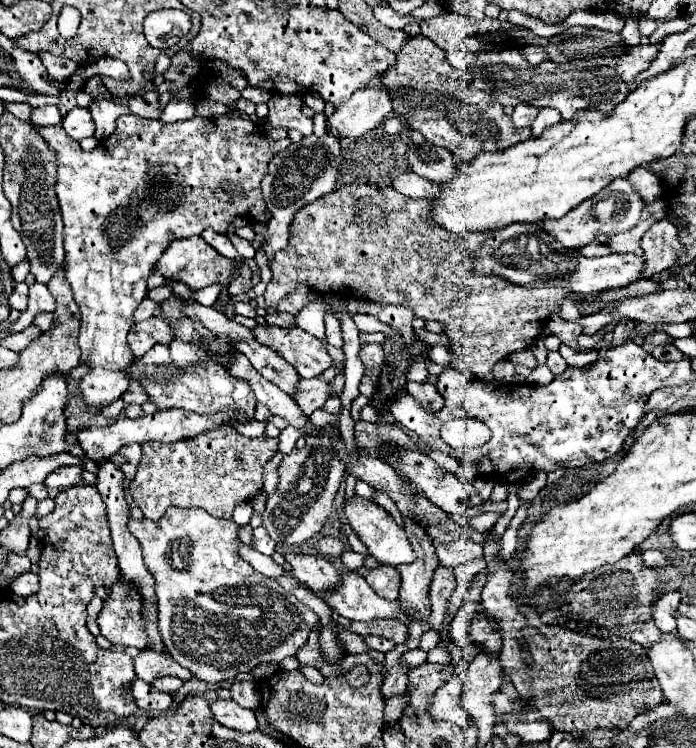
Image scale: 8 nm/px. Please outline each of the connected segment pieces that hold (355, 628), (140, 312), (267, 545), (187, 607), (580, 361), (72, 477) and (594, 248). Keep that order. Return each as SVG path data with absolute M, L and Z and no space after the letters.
M384 618L384 620L372 620L372 622L352 622L350 624L350 632L356 634L376 634L382 638L388 638L396 644L406 642L408 634L406 634L406 624L396 620L396 618Z
M144 298L144 302L136 308L136 314L132 314L132 324L138 324L142 320L148 320L150 316L154 316L158 310L158 304L152 302L150 298Z
M264 526L254 528L252 548L254 548L254 550L258 550L258 552L262 552L262 554L268 554L268 556L270 556L270 554L274 554L274 542L272 542L272 538L268 538L268 536L266 536Z
M170 506L156 522L130 518L128 530L140 542L144 564L156 582L158 628L166 652L198 680L212 684L234 682L236 674L252 670L256 662L282 662L304 646L308 630L320 622L308 606L286 592L278 582L256 574L256 570L246 570L248 564L236 556L238 524L234 520L212 518L202 508Z
M561 344L559 352L570 366L583 367L590 362L592 363L598 360L597 350L590 350L585 354L585 352L577 352L574 349Z
M80 466L58 468L58 470L54 470L54 472L44 480L44 486L46 486L46 488L56 488L56 490L72 488L72 486L76 486L76 484L80 482L80 472L82 472Z
M592 242L592 244L588 244L588 246L584 246L584 248L576 248L576 250L578 250L582 256L606 256L606 254L612 252L608 246L598 244L598 242Z

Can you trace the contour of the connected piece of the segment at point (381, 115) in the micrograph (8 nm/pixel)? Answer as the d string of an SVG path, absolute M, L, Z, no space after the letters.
M382 86L356 90L348 102L326 118L326 132L336 138L358 138L392 114L392 98Z

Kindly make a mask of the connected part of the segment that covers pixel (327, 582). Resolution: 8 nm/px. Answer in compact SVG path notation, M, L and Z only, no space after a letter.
M284 554L284 558L292 566L294 578L308 584L316 594L340 584L340 572L322 556Z

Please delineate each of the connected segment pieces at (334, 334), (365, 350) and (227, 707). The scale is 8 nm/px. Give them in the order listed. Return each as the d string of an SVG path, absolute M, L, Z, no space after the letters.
M326 314L324 318L324 324L326 324L326 338L332 346L342 346L342 332L340 332L340 322L332 316L332 314Z
M364 344L364 346L360 346L360 360L364 364L364 376L360 380L360 394L370 398L372 390L376 390L376 382L378 382L382 362L384 362L382 346L380 344Z
M218 698L210 704L210 708L212 708L214 718L226 728L232 728L238 732L254 732L258 728L254 710L246 710L246 708L238 706L234 700Z

